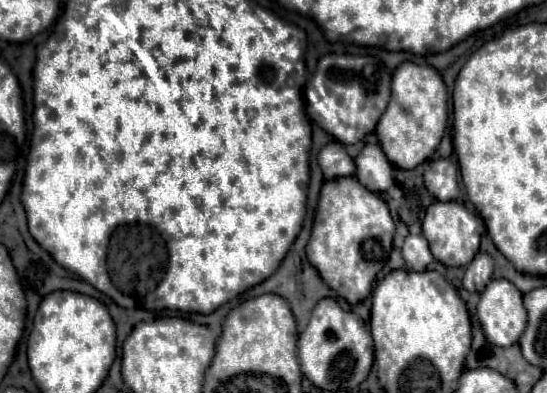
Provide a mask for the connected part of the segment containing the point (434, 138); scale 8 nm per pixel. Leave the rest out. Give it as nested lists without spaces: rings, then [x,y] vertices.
[[[403,62],[397,66],[391,84],[391,100],[377,122],[377,138],[385,156],[393,166],[401,170],[413,170],[415,166],[429,160],[447,126],[447,88],[441,74],[433,66],[419,66],[413,62]]]

